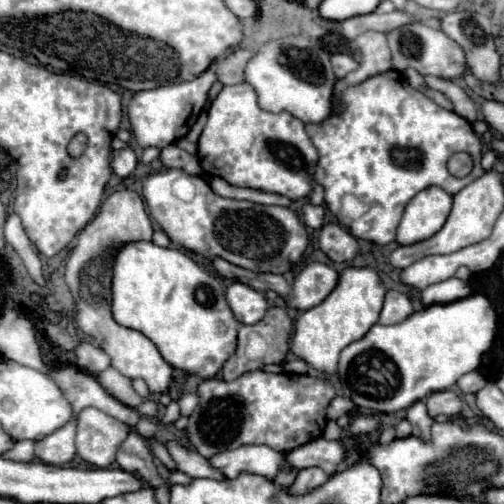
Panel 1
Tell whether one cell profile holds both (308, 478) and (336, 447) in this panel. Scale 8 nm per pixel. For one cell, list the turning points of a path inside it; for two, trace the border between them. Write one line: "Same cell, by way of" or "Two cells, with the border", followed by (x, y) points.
Two cells, with the border (299, 471), (304, 468), (318, 467), (324, 470), (324, 472), (326, 472), (326, 474), (329, 475)

